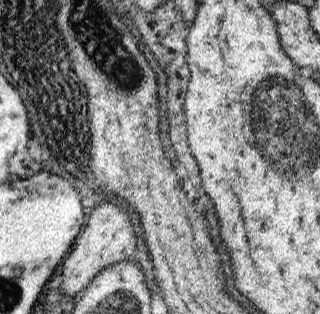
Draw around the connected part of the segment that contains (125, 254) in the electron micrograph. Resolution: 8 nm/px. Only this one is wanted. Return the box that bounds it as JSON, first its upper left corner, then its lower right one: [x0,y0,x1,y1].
[62,200,138,297]

